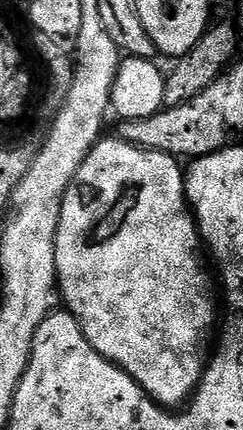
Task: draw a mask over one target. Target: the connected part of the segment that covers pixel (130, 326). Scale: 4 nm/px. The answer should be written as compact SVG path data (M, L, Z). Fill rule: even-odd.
M116 135L107 137L97 141L90 155L82 163L82 167L78 167L62 199L62 211L56 232L58 293L63 304L64 301L68 304L65 305L67 312L79 319L82 331L86 339L90 339L94 351L101 353L107 361L112 361L120 369L125 369L156 404L180 407L195 393L210 360L210 345L207 345L204 340L207 339L208 332L216 321L216 301L218 305L217 294L216 297L212 294L212 281L204 270L203 259L200 258L200 249L202 253L200 230L196 228L195 216L186 208L186 173L181 162L168 153L155 153L152 149L142 149L139 145L132 145Z

